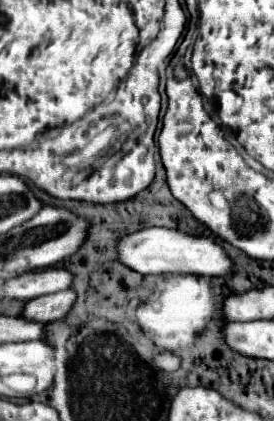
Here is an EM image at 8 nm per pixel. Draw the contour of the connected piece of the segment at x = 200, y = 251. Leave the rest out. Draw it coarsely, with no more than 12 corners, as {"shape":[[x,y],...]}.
{"shape":[[149,227],[119,241],[141,275],[235,273],[211,237]]}

